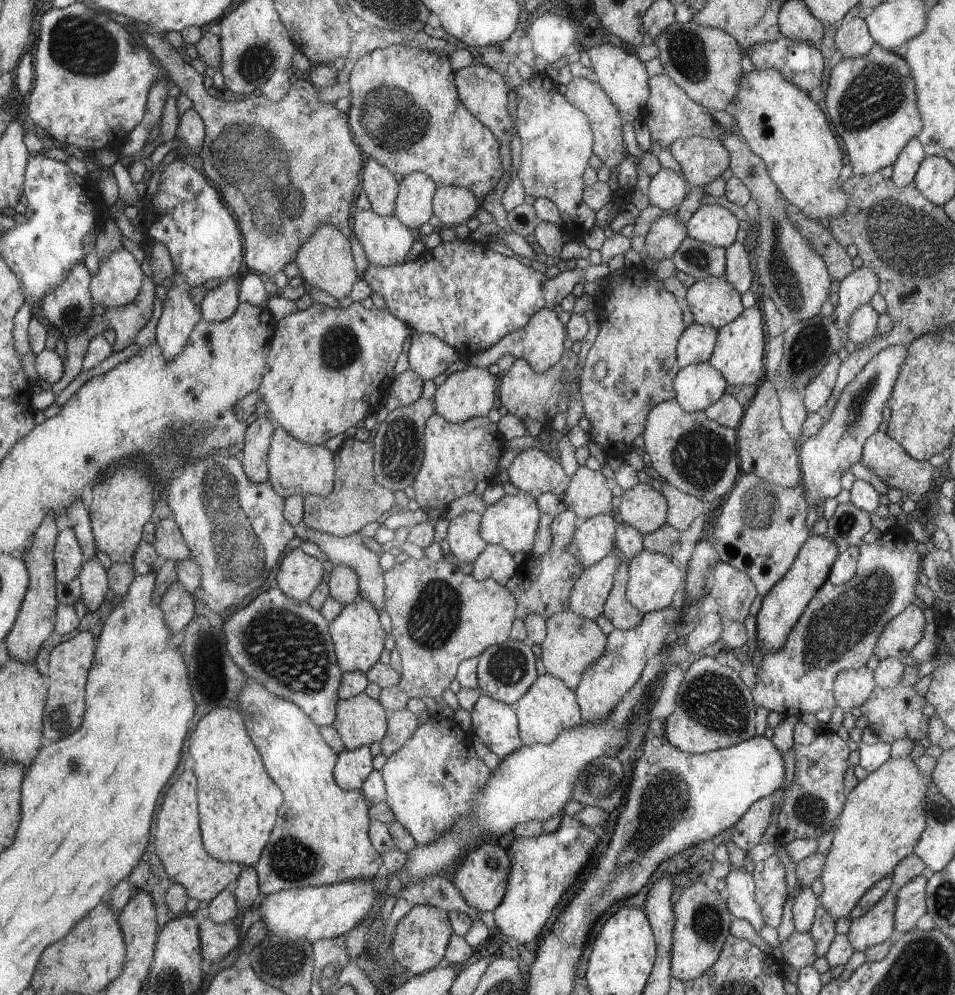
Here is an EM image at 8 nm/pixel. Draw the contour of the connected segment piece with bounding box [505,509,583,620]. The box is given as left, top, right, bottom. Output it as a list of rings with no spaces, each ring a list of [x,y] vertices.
[[[568,509],[554,517],[551,524],[552,544],[546,554],[526,558],[516,574],[505,584],[518,601],[518,617],[522,620],[531,614],[543,616],[545,619],[570,607],[571,592],[576,581],[583,574],[578,560],[572,554],[566,554],[568,542],[573,540],[576,527],[575,512]]]

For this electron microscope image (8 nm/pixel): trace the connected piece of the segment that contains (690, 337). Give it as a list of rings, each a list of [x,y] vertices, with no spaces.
[[[693,323],[678,339],[678,364],[683,368],[691,364],[708,362],[718,345],[718,330],[708,325]]]

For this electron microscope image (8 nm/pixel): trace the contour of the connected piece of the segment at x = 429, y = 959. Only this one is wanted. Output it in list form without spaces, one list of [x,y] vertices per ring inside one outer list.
[[[413,905],[394,929],[391,942],[393,957],[403,969],[410,970],[413,976],[431,971],[446,956],[453,934],[450,917],[446,911],[432,905]]]

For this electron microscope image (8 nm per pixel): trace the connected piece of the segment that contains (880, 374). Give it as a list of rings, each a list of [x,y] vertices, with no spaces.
[[[896,344],[884,348],[875,358],[860,371],[846,390],[840,395],[832,416],[827,418],[816,436],[803,439],[797,447],[802,474],[801,482],[807,489],[808,504],[818,504],[820,500],[834,498],[841,490],[841,478],[844,472],[850,471],[852,464],[862,460],[862,450],[867,438],[878,431],[878,426],[884,420],[882,410],[892,394],[894,383],[906,357],[907,346]]]

